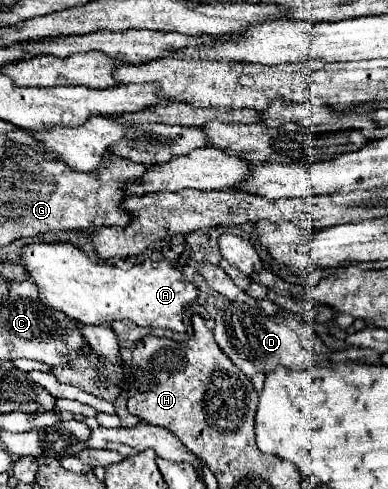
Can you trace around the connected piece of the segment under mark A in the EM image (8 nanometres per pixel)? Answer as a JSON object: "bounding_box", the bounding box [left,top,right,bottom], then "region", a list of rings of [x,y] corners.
{"bounding_box":[20,243,198,333],"region":[[[28,243],[20,251],[20,265],[38,285],[42,303],[86,325],[110,325],[118,319],[130,319],[140,327],[162,327],[186,333],[182,313],[198,295],[196,287],[168,261],[156,263],[146,259],[124,271],[114,265],[94,263],[72,243]]]}

